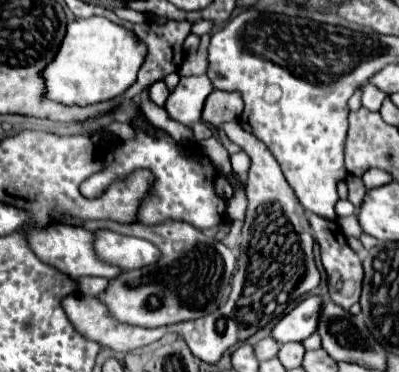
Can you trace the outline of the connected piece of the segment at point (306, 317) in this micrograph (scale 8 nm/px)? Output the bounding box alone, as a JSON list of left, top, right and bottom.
[272,296,322,344]

